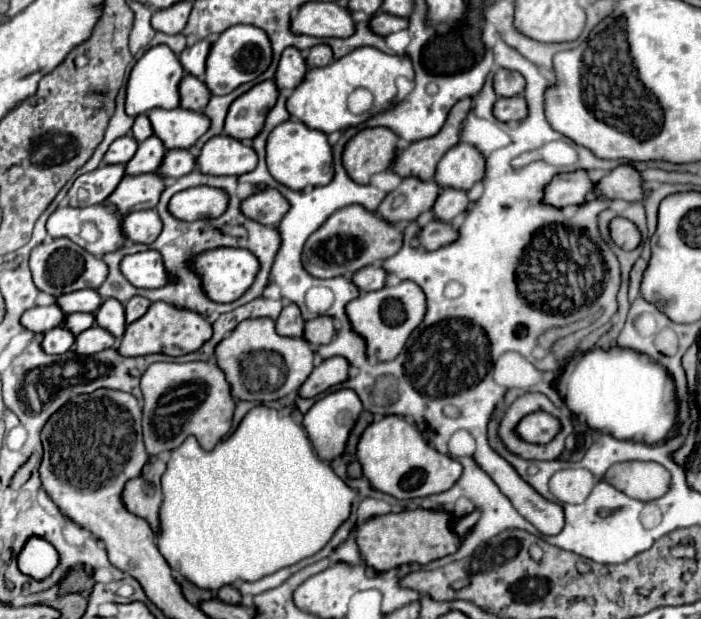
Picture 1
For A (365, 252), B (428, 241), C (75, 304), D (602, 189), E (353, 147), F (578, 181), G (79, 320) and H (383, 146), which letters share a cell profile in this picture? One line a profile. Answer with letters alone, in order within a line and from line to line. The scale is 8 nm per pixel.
A
B
C
D
E H
F
G

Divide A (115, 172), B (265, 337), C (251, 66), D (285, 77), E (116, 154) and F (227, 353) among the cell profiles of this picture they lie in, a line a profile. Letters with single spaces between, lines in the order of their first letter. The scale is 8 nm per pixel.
A
B F
C
D
E

